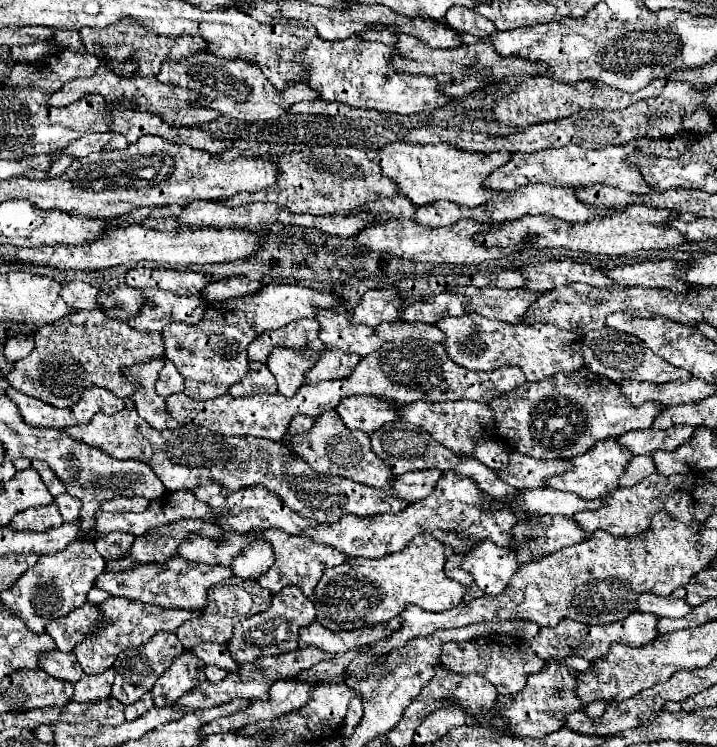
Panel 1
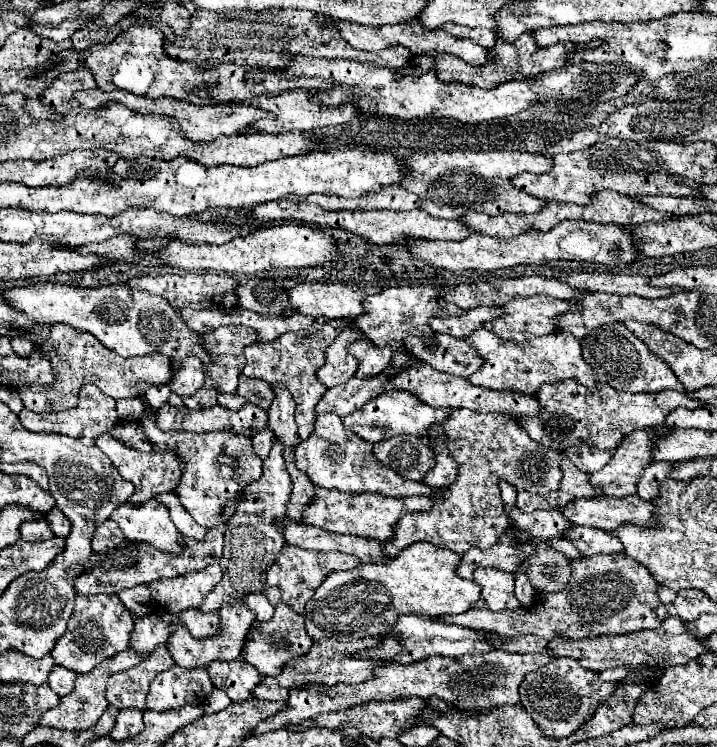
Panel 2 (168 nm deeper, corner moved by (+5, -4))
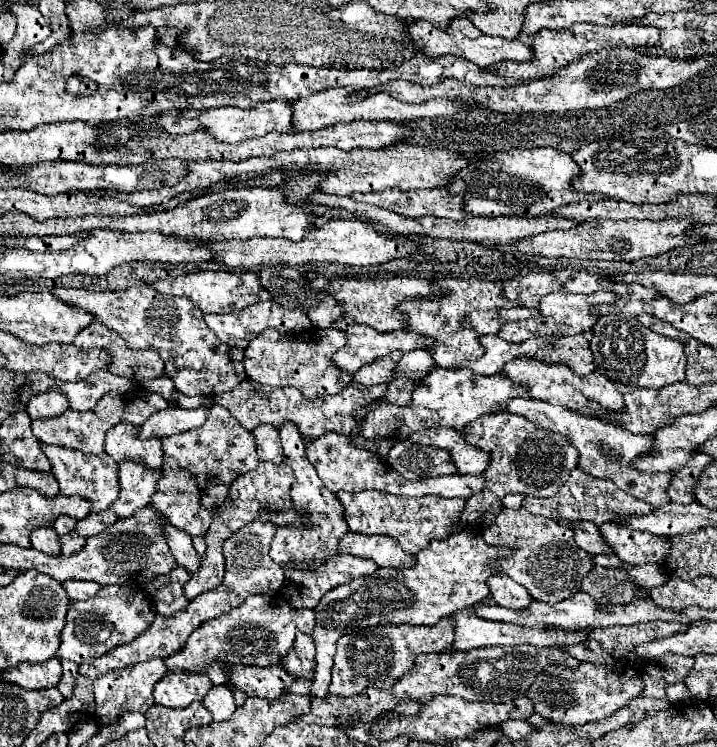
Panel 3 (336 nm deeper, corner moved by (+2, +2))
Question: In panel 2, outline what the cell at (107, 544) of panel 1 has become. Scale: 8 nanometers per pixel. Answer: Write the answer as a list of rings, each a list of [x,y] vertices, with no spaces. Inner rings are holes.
[[[108,518],[104,524],[100,524],[100,528],[96,528],[96,532],[92,536],[92,550],[96,554],[104,554],[112,548],[118,548],[124,542],[126,540],[124,540],[120,528],[116,528],[116,522],[112,518]]]

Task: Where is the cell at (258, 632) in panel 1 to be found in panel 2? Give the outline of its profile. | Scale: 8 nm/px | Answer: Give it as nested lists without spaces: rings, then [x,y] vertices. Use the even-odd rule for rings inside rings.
[[[280,602],[276,606],[272,620],[258,622],[258,624],[252,624],[248,628],[240,656],[246,662],[250,662],[262,676],[276,676],[288,660],[306,654],[310,650],[310,646],[312,646],[312,638],[308,638],[308,632],[304,628],[304,614],[294,612],[290,608],[290,604]]]

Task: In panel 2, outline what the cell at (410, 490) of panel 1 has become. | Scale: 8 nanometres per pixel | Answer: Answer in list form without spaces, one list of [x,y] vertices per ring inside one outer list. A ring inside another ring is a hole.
[[[434,446],[434,452],[436,452],[436,466],[420,482],[426,484],[428,488],[446,488],[456,478],[456,462],[452,460],[452,456],[448,456],[448,450],[444,446]]]

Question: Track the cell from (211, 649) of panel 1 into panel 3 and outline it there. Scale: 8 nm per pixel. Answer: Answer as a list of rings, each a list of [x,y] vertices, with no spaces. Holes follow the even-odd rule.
[[[233,666],[229,682],[235,682],[235,686],[239,686],[247,696],[277,700],[287,692],[295,678],[287,674],[283,666]]]

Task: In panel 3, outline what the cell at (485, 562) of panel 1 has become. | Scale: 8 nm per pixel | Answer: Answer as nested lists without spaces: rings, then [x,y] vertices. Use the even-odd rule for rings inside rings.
[[[493,576],[487,580],[487,584],[491,590],[491,598],[499,606],[505,606],[511,610],[523,610],[531,604],[531,596],[529,596],[527,588],[517,584],[509,576]]]

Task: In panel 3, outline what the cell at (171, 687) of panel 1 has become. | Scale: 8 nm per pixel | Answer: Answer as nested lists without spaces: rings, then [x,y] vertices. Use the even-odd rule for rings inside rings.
[[[165,674],[155,684],[155,704],[169,708],[185,708],[191,702],[201,702],[211,690],[211,680],[201,674]]]

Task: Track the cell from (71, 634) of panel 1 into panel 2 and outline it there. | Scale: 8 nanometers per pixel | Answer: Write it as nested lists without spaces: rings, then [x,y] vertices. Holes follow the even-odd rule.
[[[78,594],[75,606],[67,625],[66,634],[60,636],[52,648],[52,658],[56,664],[66,666],[74,672],[86,674],[102,660],[128,650],[128,638],[132,632],[132,616],[120,604],[114,594],[98,594],[98,596],[84,596]]]

